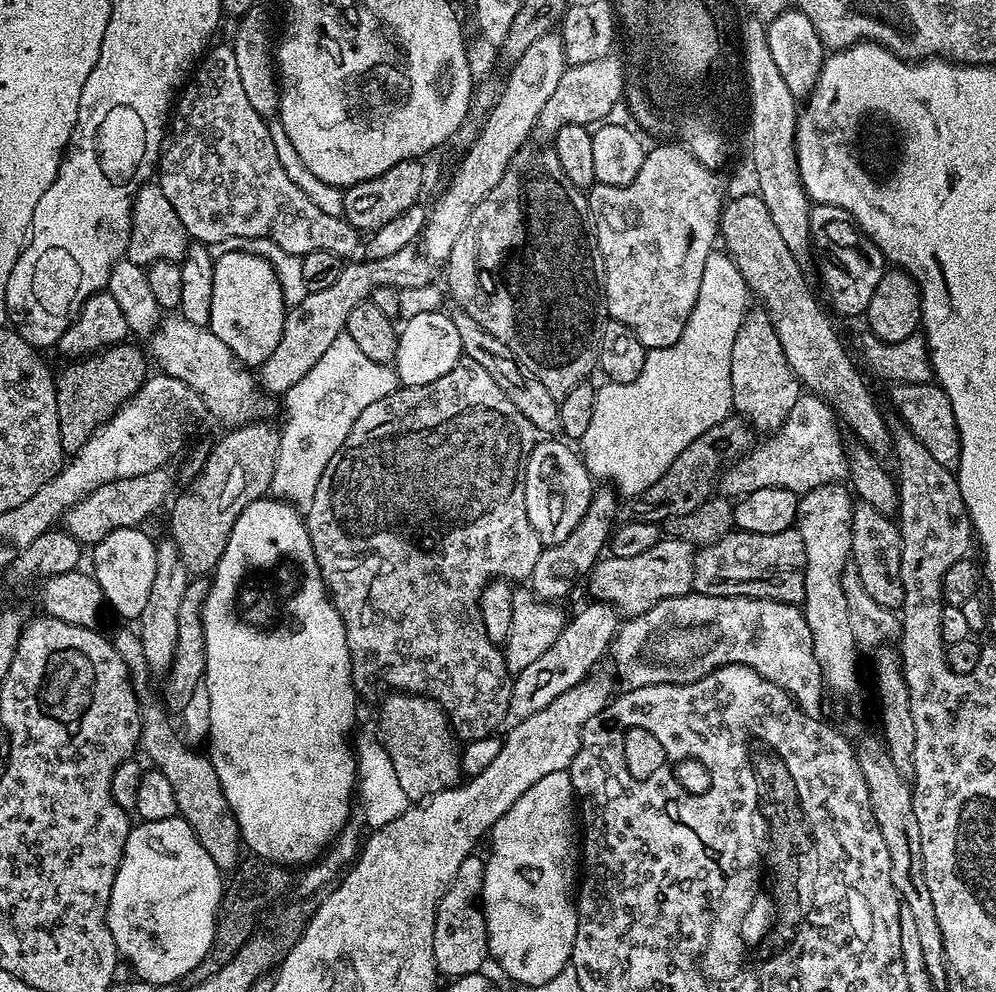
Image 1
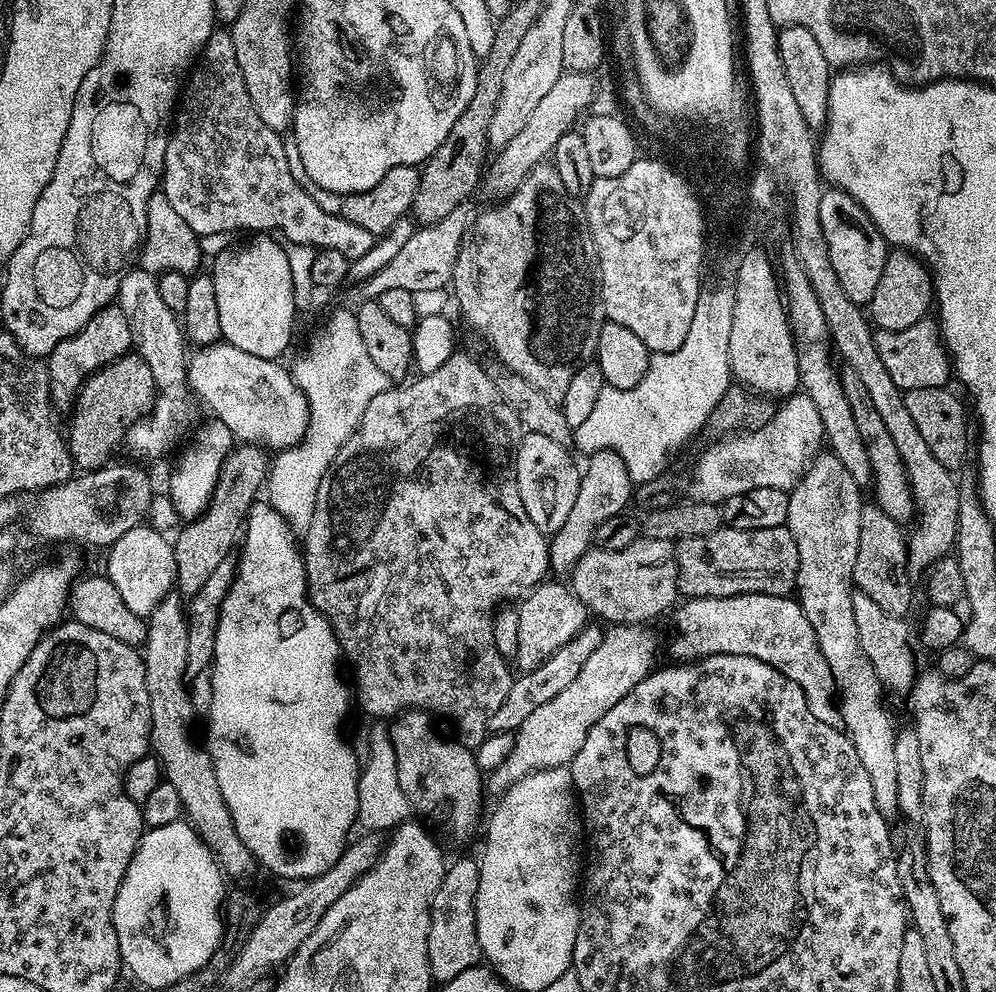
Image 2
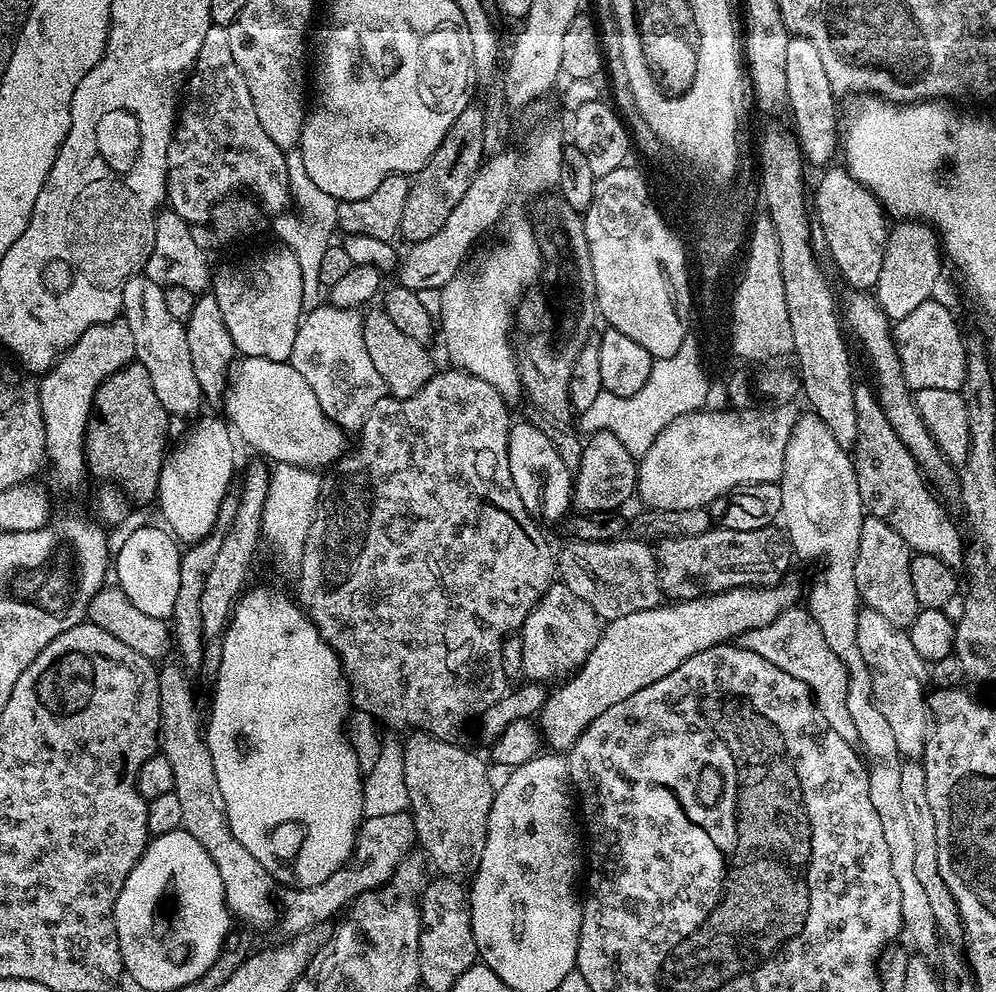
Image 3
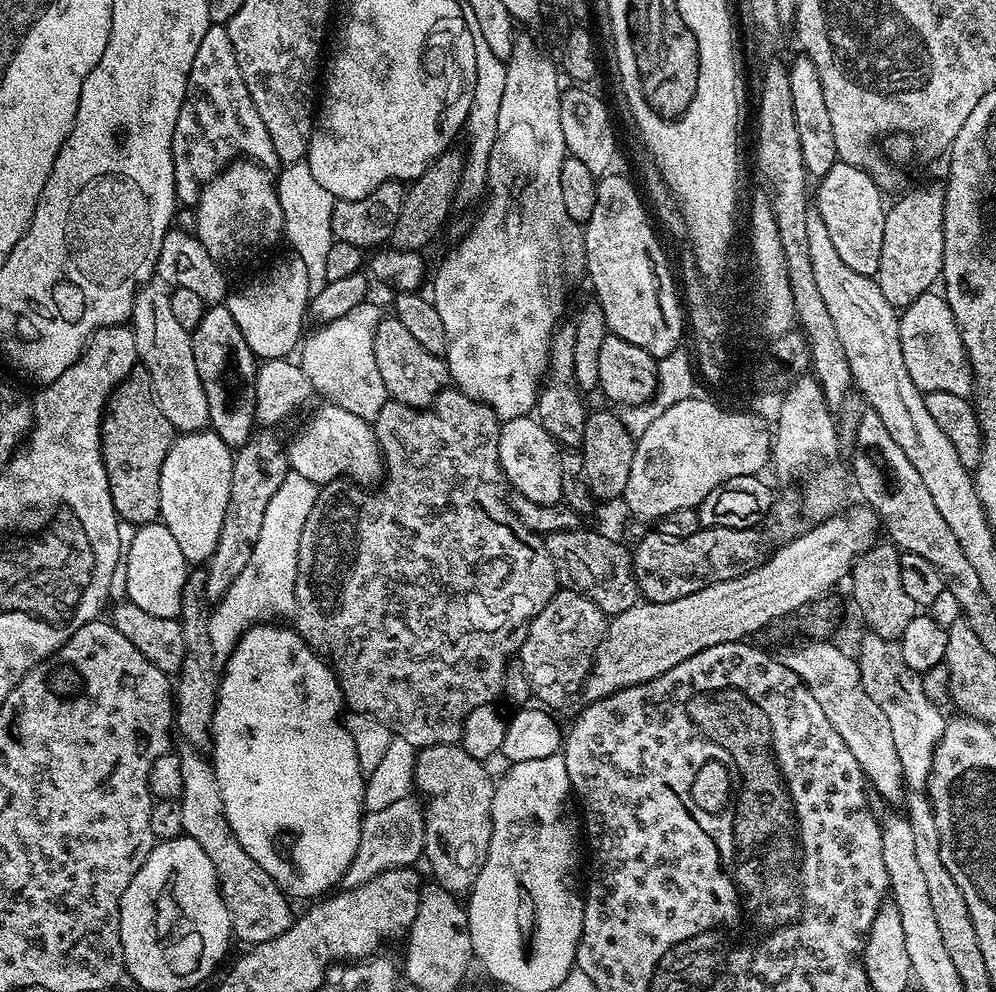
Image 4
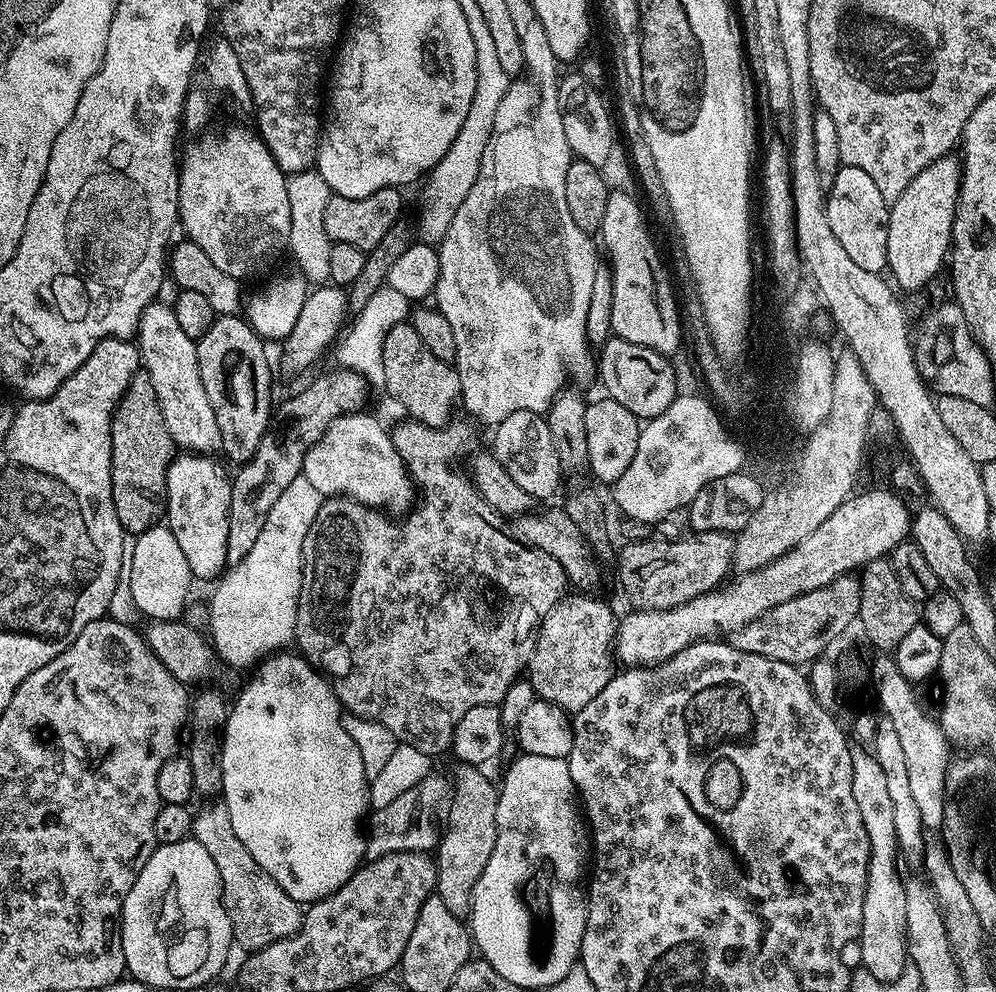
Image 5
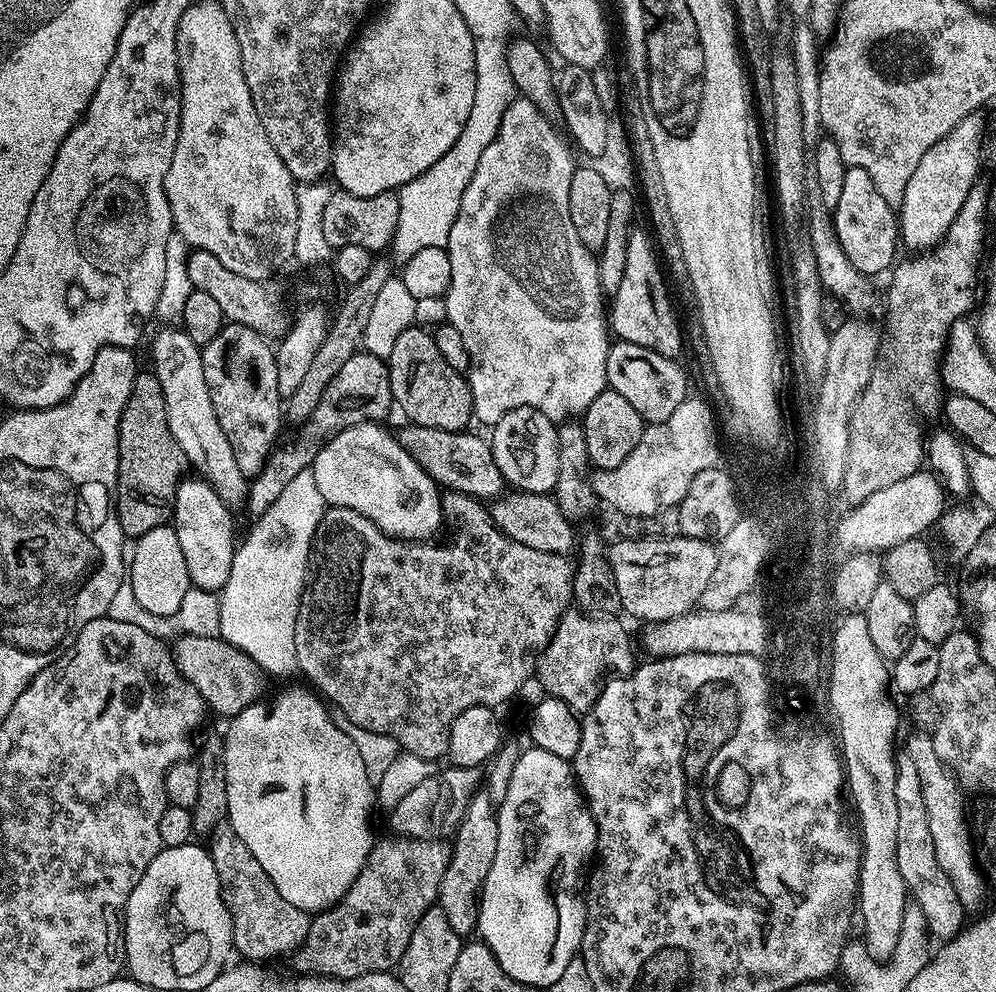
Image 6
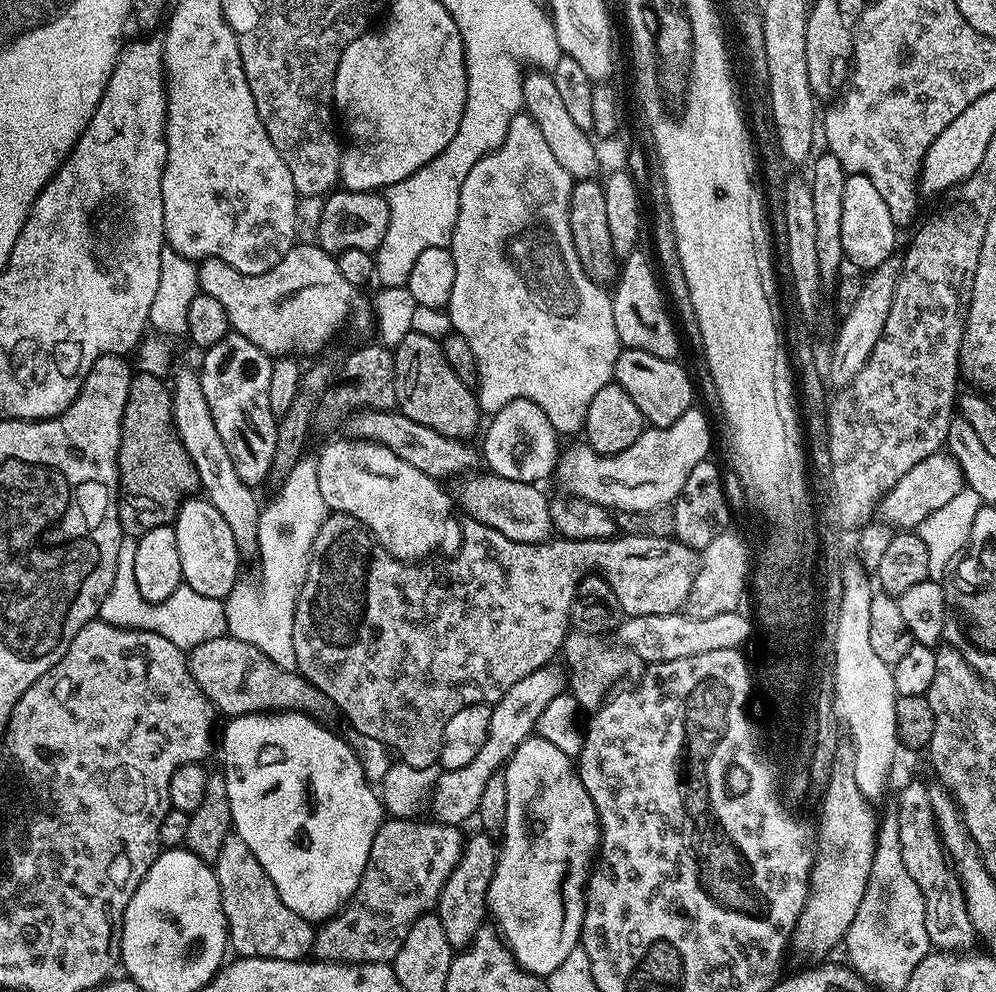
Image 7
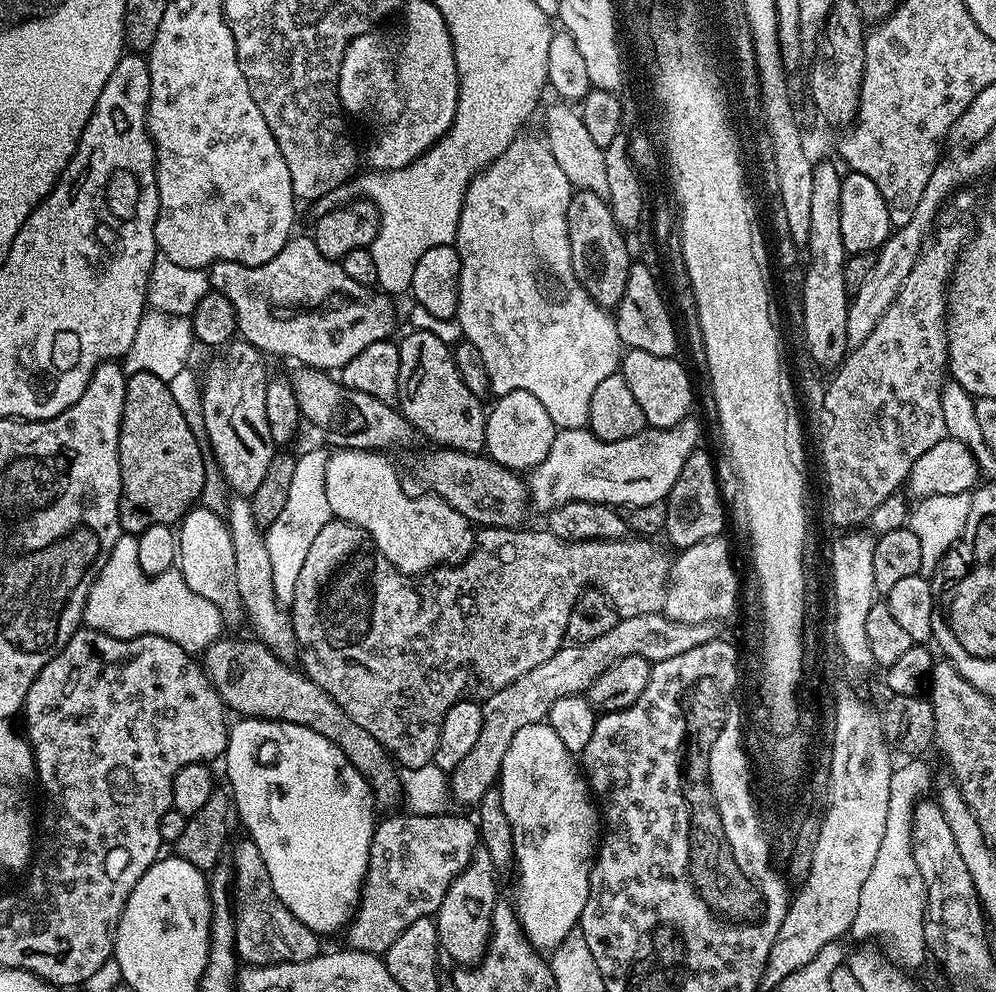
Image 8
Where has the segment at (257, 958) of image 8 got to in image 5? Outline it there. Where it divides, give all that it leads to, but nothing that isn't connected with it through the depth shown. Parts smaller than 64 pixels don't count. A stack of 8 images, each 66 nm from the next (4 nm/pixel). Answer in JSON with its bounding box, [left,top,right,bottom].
[191,802,304,950]

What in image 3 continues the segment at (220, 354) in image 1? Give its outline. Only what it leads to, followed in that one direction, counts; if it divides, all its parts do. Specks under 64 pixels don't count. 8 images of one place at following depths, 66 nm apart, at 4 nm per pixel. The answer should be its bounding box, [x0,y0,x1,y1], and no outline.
[222,356,350,470]

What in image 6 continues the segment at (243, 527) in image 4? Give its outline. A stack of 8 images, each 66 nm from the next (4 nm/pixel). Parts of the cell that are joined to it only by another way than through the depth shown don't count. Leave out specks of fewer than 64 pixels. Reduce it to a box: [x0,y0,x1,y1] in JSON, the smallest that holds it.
[246,350,394,518]

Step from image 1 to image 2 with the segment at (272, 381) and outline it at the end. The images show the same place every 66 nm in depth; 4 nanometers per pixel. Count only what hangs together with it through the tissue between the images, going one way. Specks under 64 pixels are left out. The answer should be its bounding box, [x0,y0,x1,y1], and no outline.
[359,202,478,300]

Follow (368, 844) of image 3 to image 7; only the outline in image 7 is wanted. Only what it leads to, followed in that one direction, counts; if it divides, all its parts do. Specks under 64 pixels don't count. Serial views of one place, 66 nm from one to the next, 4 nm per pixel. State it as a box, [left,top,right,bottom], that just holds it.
[430,666,566,826]

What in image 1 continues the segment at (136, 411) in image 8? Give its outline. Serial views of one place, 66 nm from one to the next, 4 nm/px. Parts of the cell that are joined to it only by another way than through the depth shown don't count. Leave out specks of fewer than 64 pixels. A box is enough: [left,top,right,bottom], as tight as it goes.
[56,342,149,453]

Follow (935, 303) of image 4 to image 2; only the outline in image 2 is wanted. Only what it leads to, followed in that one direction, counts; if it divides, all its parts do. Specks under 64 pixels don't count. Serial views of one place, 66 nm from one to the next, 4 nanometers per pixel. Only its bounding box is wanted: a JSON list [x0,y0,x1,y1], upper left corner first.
[875,318,950,393]

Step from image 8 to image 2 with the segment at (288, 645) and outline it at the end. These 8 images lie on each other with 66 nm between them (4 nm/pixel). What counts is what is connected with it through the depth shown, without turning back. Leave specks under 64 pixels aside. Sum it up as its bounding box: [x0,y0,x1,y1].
[116,266,188,390]

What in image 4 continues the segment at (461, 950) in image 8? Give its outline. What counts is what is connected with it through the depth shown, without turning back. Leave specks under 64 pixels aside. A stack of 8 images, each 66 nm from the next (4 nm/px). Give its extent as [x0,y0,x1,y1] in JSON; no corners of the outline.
[415,744,496,894]

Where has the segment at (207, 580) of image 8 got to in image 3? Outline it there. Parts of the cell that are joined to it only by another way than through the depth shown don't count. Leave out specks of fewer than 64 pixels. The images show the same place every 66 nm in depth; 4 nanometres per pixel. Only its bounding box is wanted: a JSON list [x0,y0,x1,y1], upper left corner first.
[158,416,236,545]

